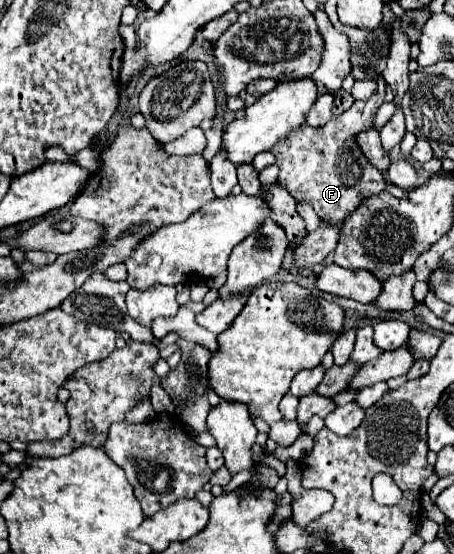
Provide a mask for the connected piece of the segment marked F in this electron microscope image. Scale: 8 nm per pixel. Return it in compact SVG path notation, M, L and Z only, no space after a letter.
M384 79L378 83L378 91L374 97L364 101L354 101L354 105L332 119L324 127L302 125L296 133L292 133L286 141L280 141L272 153L276 157L276 165L280 167L278 183L296 199L308 203L324 223L338 225L362 199L370 195L378 195L384 189L384 175L358 151L354 143L354 135L372 129L378 107L384 103Z

